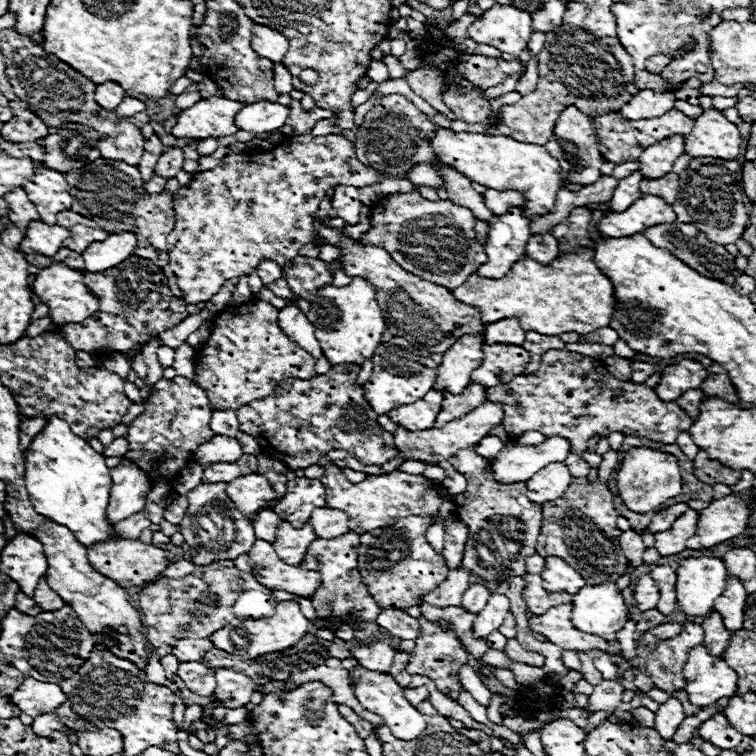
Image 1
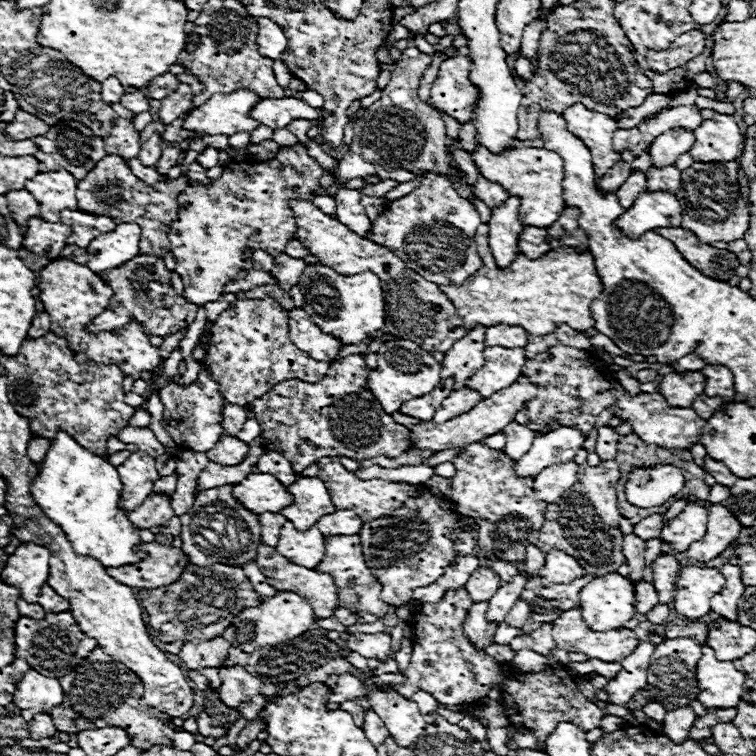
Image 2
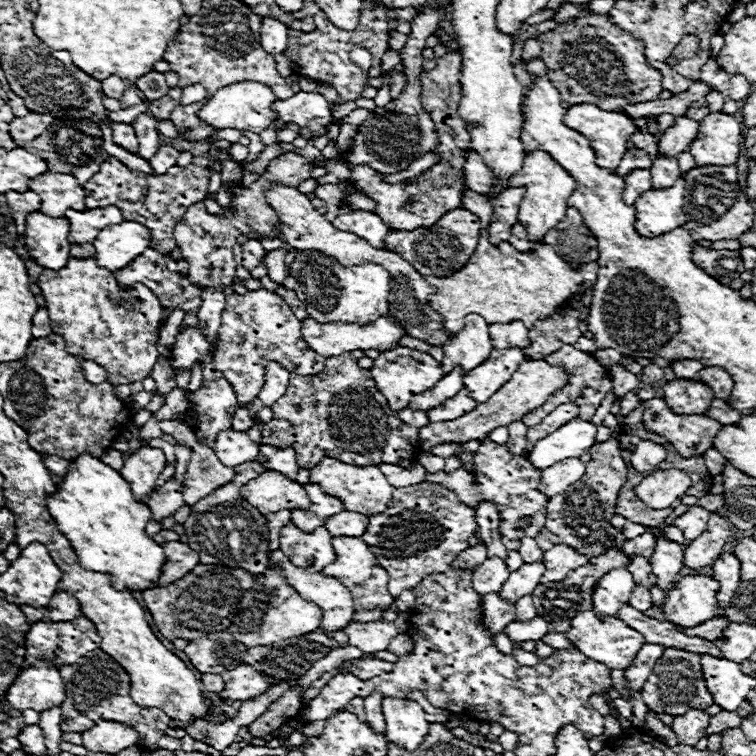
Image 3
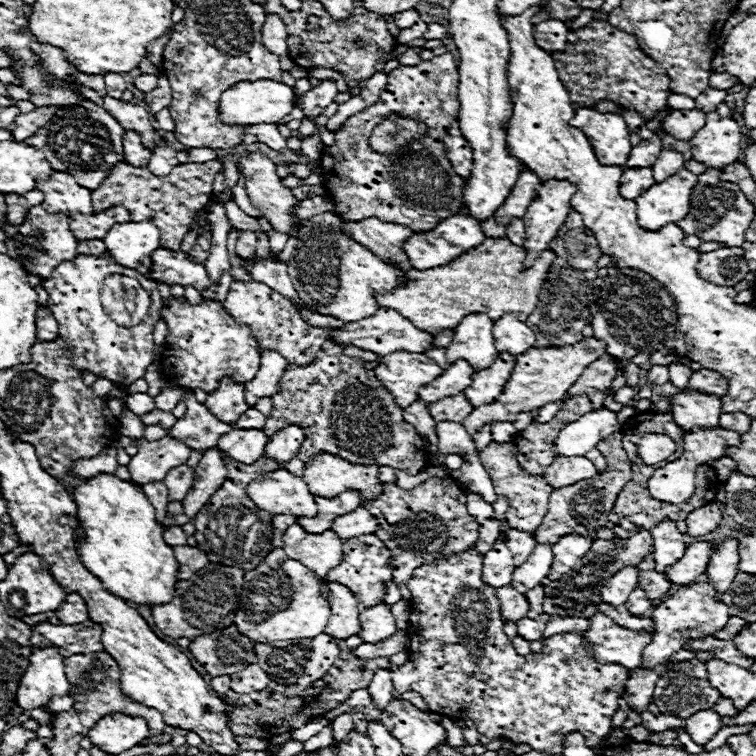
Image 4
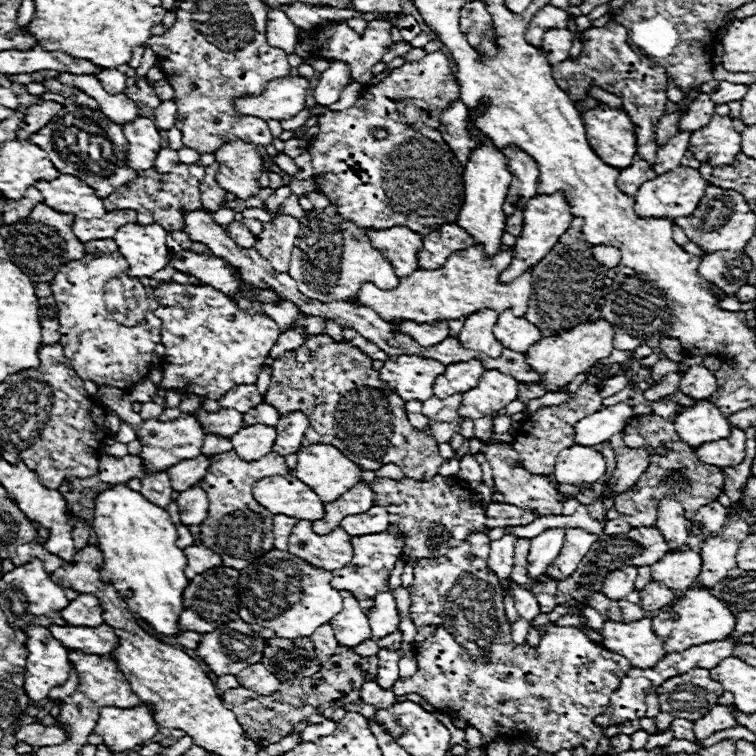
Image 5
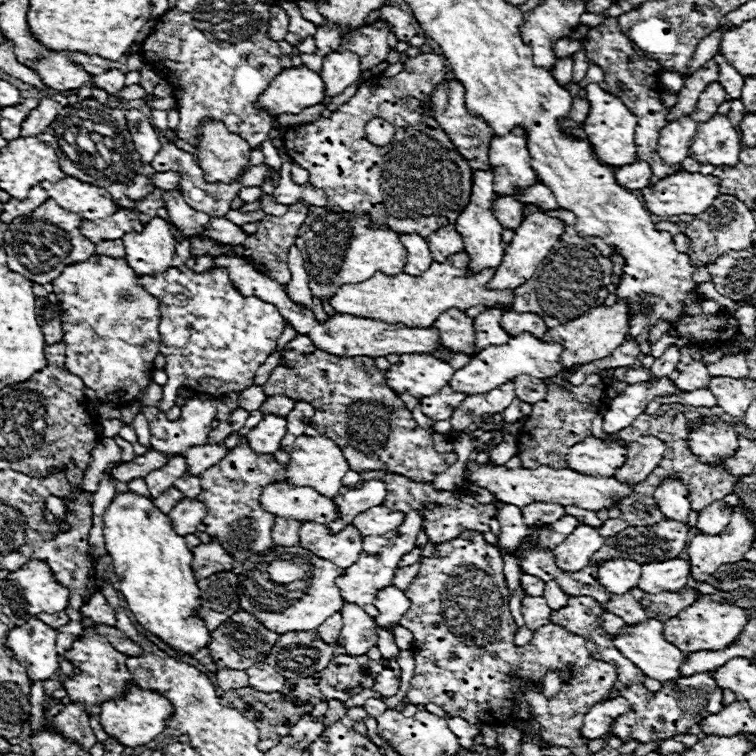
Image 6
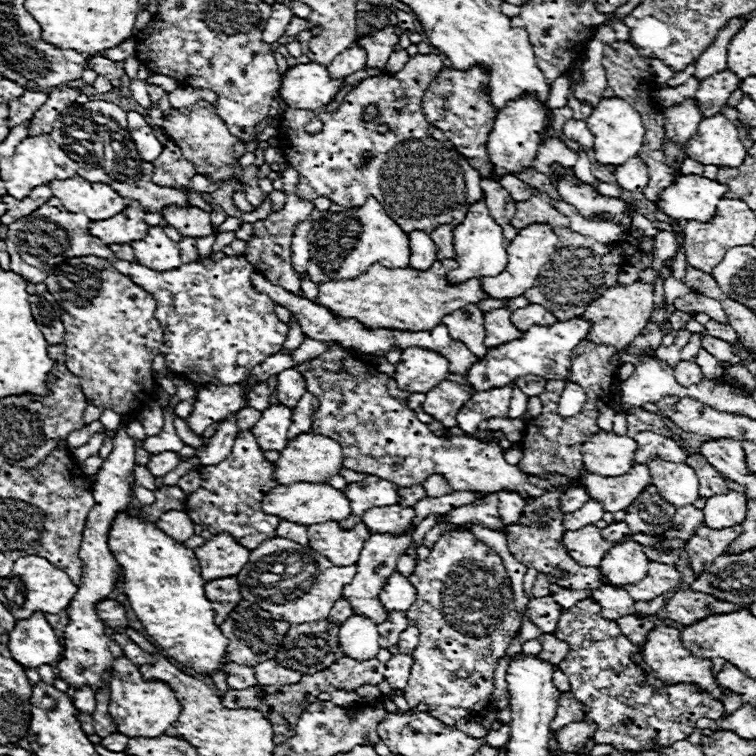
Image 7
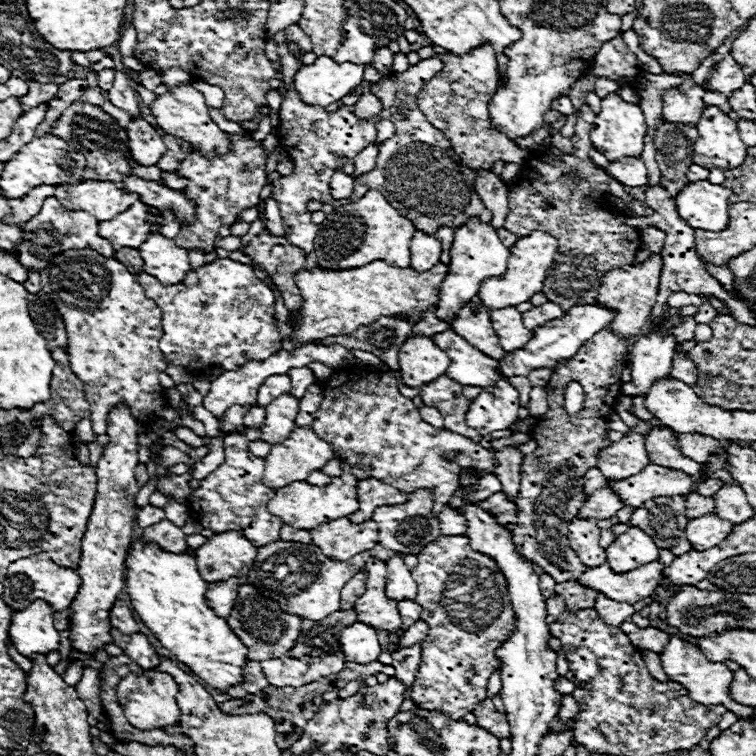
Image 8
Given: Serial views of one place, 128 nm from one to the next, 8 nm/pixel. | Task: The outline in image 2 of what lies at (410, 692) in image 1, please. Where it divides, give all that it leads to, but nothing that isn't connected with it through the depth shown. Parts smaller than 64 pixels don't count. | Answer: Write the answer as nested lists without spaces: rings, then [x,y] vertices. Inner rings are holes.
[[[424,690],[414,692],[414,696],[410,696],[410,700],[414,700],[414,702],[418,704],[418,708],[420,708],[420,712],[422,712],[422,714],[434,712],[434,710],[438,708],[438,702],[436,702],[428,692],[424,692]]]

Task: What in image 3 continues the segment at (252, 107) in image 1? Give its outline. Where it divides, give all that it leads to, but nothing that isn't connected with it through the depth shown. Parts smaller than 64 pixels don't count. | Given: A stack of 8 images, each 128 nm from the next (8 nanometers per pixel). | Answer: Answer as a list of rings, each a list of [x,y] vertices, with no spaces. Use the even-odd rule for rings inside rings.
[[[298,92],[288,100],[276,100],[272,110],[276,112],[276,120],[284,124],[296,122],[300,128],[308,128],[310,132],[318,132],[332,118],[326,98],[312,92]]]

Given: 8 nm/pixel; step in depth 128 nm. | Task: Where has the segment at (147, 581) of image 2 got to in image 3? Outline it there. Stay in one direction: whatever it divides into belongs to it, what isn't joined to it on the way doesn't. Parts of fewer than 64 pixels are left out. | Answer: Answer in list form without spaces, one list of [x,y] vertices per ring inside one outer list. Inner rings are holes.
[[[164,542],[160,544],[164,548],[166,554],[166,564],[162,568],[158,586],[168,586],[176,580],[180,580],[182,576],[186,576],[196,564],[200,564],[198,552],[194,552],[192,548],[188,548],[182,542]]]

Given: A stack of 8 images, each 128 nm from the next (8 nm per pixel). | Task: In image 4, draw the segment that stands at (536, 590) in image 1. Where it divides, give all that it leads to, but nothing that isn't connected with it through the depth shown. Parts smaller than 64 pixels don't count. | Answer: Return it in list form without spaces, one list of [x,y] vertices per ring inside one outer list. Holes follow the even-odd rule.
[[[640,530],[636,536],[626,538],[618,544],[612,544],[608,540],[594,540],[588,556],[568,572],[568,576],[562,576],[560,580],[548,582],[544,586],[544,614],[548,616],[572,616],[572,618],[588,618],[598,612],[600,604],[600,588],[604,586],[604,580],[616,574],[624,566],[638,566],[646,552],[652,552],[652,536],[648,530]]]

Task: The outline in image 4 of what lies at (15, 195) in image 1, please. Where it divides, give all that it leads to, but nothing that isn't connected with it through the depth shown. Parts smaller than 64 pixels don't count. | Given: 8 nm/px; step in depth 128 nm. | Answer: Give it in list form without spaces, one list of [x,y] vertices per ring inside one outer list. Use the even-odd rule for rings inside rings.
[[[35,188],[28,192],[28,196],[6,196],[6,212],[8,212],[8,222],[14,226],[20,226],[28,214],[28,210],[36,204],[42,204],[44,194]]]

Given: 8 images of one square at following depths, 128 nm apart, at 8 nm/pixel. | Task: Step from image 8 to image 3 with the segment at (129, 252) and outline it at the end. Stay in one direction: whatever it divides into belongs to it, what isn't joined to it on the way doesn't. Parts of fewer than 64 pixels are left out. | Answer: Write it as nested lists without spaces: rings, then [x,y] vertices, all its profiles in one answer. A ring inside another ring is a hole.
[[[72,244],[70,248],[70,256],[72,258],[92,258],[96,254],[92,244]]]

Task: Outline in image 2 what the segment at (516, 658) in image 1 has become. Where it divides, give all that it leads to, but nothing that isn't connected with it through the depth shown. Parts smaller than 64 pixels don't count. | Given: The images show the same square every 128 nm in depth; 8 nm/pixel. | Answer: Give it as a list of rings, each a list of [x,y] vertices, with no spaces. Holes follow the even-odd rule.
[[[551,623],[542,624],[542,628],[530,632],[528,636],[518,636],[516,640],[512,640],[508,646],[512,650],[534,650],[538,652],[540,656],[548,656],[556,644],[554,644],[554,638],[550,634],[550,628],[552,628]]]

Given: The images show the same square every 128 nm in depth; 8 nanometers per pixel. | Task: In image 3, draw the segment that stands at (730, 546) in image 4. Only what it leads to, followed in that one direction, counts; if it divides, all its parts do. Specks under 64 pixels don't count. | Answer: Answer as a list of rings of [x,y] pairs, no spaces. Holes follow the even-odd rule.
[[[722,554],[714,566],[714,578],[720,582],[720,594],[726,594],[728,598],[734,596],[738,584],[740,584],[740,562],[734,554]]]

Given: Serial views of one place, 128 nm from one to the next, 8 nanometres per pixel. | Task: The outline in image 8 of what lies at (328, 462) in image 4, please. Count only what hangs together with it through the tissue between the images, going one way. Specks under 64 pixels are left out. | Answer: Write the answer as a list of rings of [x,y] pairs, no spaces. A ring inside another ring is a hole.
[[[294,428],[292,436],[288,436],[282,444],[276,444],[270,450],[270,454],[266,456],[264,484],[268,488],[280,488],[280,486],[286,486],[296,480],[306,480],[312,472],[326,466],[334,456],[336,456],[334,448],[326,440],[318,438],[312,428]]]

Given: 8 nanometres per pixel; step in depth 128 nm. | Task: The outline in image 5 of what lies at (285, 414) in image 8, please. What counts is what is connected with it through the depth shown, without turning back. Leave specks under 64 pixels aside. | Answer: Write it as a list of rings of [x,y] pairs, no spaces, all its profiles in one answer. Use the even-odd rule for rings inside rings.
[[[246,426],[234,436],[228,438],[232,444],[232,450],[242,458],[242,460],[258,460],[272,452],[274,440],[276,440],[276,430],[272,426]]]

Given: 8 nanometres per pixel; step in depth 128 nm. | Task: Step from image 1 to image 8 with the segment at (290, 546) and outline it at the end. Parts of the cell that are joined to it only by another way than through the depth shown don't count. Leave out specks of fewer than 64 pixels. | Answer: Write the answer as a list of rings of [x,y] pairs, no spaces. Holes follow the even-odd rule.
[[[348,518],[332,520],[328,524],[320,524],[320,528],[310,530],[312,544],[320,546],[324,556],[332,560],[350,560],[364,550],[370,550],[378,544],[378,528],[374,520],[366,520],[364,524],[350,524]]]

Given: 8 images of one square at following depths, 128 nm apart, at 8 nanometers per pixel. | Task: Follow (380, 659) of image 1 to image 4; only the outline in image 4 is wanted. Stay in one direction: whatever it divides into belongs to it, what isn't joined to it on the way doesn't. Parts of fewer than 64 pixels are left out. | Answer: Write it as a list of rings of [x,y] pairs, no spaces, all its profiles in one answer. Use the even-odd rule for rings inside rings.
[[[378,604],[360,612],[360,622],[364,622],[364,628],[360,632],[360,638],[364,644],[382,642],[396,632],[394,616],[390,608],[386,608],[386,604]]]

